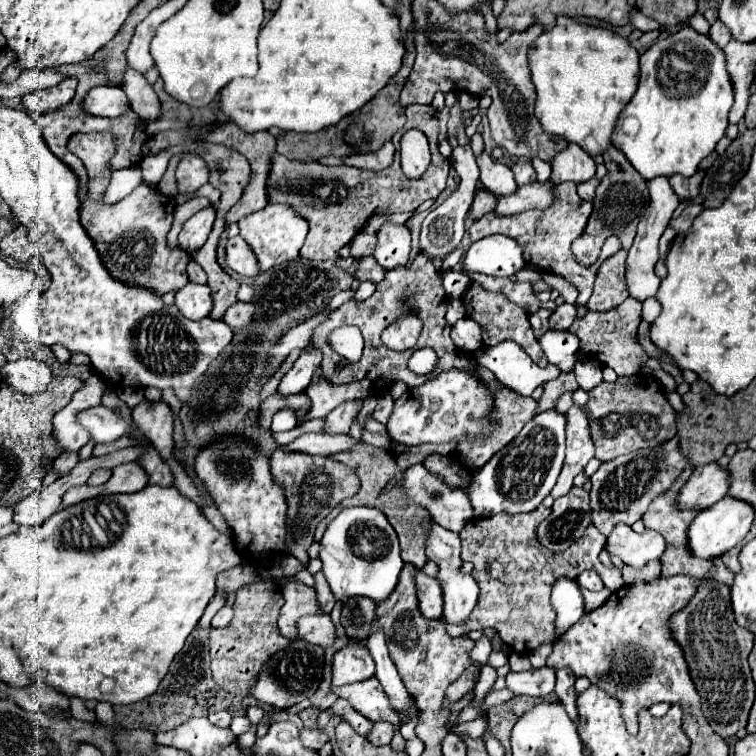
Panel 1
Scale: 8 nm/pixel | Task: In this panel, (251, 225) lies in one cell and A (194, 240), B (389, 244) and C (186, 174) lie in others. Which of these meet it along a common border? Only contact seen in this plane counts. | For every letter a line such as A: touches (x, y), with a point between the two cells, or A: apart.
A: apart
B: apart
C: apart

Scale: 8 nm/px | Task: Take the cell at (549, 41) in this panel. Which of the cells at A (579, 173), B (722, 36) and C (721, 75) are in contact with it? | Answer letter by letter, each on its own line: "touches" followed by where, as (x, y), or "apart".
A: touches (581, 148)
B: apart
C: touches (629, 99)

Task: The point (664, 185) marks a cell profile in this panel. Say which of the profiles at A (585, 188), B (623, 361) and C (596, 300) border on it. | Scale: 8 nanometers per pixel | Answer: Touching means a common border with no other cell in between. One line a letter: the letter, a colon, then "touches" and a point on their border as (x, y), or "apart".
A: apart
B: touches (635, 298)
C: touches (626, 273)

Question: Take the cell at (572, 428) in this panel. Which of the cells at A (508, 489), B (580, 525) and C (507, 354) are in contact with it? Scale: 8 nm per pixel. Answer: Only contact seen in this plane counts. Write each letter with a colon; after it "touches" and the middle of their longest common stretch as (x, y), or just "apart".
A: touches (564, 453)
B: touches (564, 494)
C: apart

